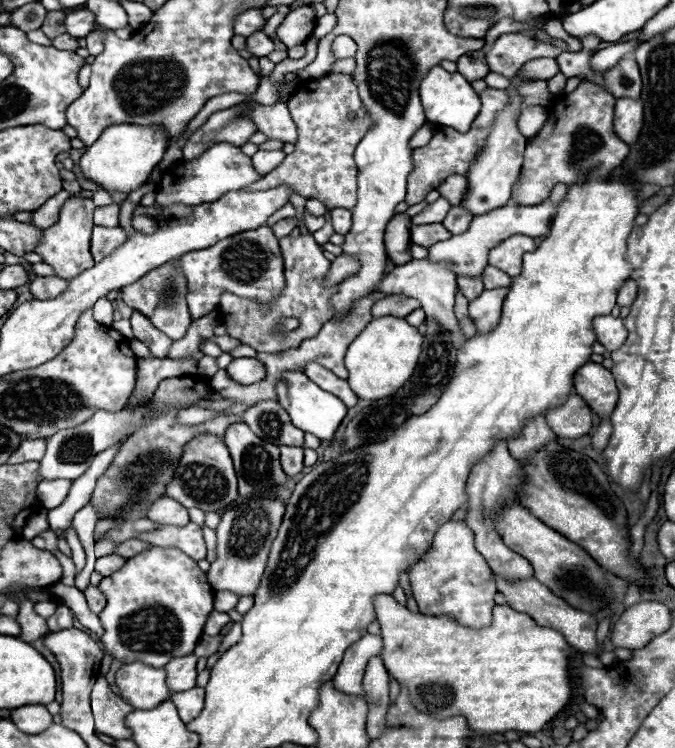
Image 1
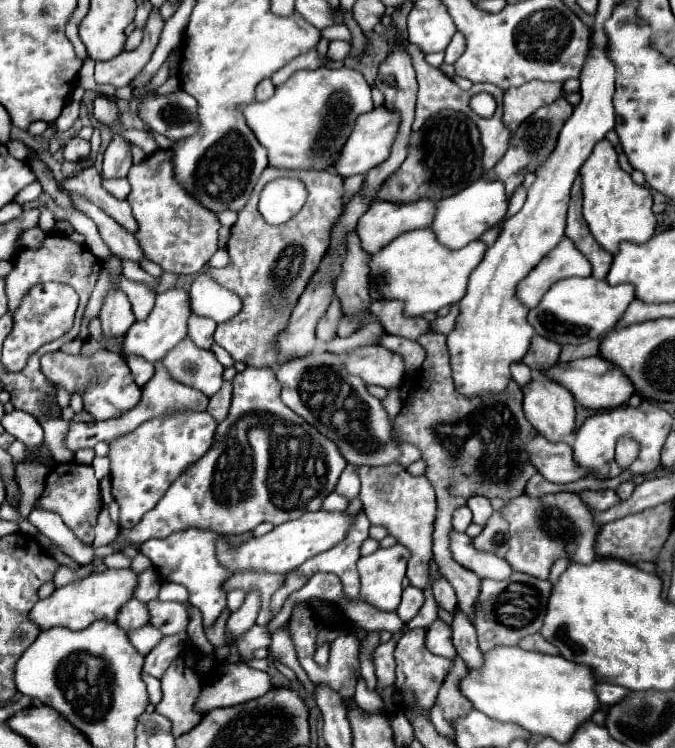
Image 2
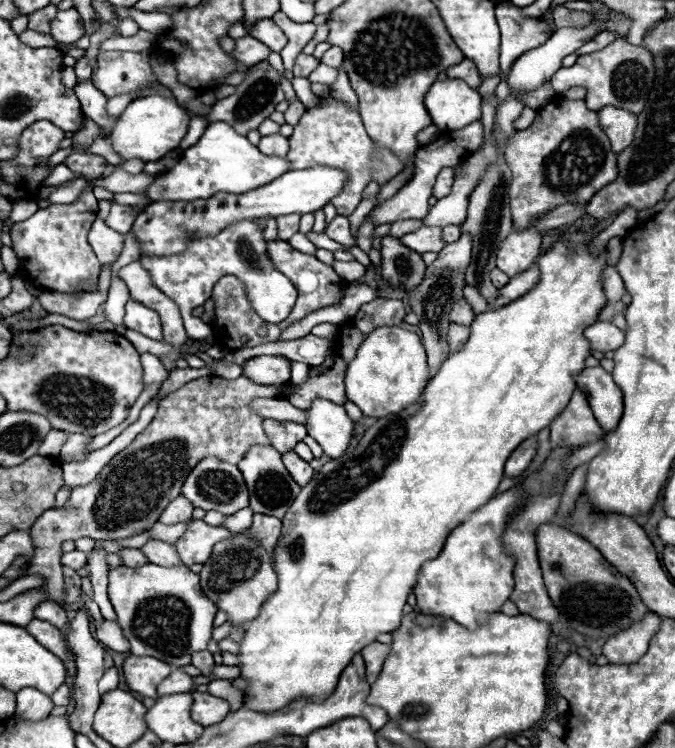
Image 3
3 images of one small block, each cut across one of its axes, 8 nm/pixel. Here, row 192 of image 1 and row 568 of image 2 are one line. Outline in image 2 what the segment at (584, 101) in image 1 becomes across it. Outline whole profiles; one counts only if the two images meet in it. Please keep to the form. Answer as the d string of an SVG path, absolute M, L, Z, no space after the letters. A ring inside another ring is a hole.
M560 492L542 498L530 498L522 494L510 500L500 510L500 514L510 524L510 550L506 554L506 560L514 570L540 580L548 580L550 566L562 556L570 556L572 562L580 564L590 564L596 558L594 540L598 526L594 524L592 512L586 508L578 494Z

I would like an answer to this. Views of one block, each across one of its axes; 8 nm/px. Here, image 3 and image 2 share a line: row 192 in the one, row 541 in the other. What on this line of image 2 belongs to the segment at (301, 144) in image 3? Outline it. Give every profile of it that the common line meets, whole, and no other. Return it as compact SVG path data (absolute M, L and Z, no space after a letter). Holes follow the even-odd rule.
M360 510L356 516L356 524L352 524L352 532L336 544L336 548L330 548L328 552L322 552L320 556L312 556L312 560L306 560L298 572L310 578L314 572L332 572L342 580L344 592L348 598L356 598L360 594L360 580L356 574L356 562L360 558L360 546L368 538L370 520Z

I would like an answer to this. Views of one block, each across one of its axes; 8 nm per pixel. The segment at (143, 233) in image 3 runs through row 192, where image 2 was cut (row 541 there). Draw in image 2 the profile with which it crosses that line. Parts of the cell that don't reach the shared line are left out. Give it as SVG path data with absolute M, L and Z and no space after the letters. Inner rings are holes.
M324 510L304 512L298 520L284 522L264 536L252 536L252 538L244 540L240 546L232 546L224 538L220 538L216 544L218 546L216 556L218 556L220 564L224 564L232 574L246 572L246 570L286 574L294 568L298 568L300 564L304 564L308 558L336 546L346 536L352 522L354 522L354 516L348 516L346 512L342 512L342 514L340 512L324 512Z

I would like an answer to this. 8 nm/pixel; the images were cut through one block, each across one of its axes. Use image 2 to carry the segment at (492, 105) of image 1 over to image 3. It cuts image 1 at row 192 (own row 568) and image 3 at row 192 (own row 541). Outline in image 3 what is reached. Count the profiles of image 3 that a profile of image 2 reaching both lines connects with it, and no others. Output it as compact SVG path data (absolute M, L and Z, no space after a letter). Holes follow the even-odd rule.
M478 120L478 122L472 122L472 124L464 126L464 128L460 128L460 130L448 130L438 140L422 146L416 152L416 156L414 156L416 158L416 172L410 178L410 182L406 182L392 198L388 198L380 206L376 206L366 216L366 220L370 220L376 226L380 226L380 224L392 224L396 220L410 220L410 218L422 220L424 214L428 214L428 210L430 210L428 198L430 198L430 192L432 192L432 186L434 186L434 180L436 180L438 172L442 168L454 168L464 156L468 156L474 150L478 150L480 144L482 144L482 136L484 136L484 130L482 130L482 122Z

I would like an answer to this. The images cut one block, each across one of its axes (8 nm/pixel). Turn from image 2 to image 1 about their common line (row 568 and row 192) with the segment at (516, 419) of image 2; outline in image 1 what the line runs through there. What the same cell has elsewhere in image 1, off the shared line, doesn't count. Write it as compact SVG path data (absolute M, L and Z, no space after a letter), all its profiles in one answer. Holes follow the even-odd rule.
M458 174L450 176L448 180L444 180L440 184L440 188L438 188L440 196L448 198L452 204L460 204L464 200L464 196L466 196L466 190L468 190L468 178L466 176L458 176Z

